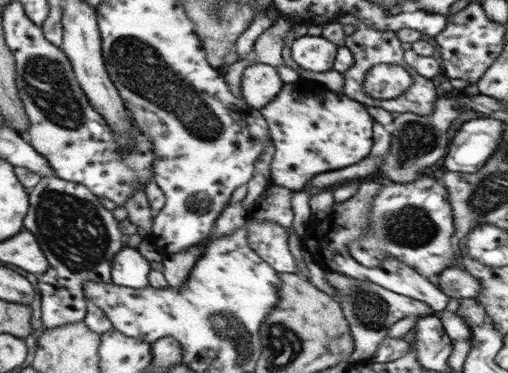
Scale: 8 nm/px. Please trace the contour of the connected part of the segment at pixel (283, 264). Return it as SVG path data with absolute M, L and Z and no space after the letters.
M248 218L247 241L268 265L279 273L299 273L298 265L289 250L289 231L274 222L257 222Z

